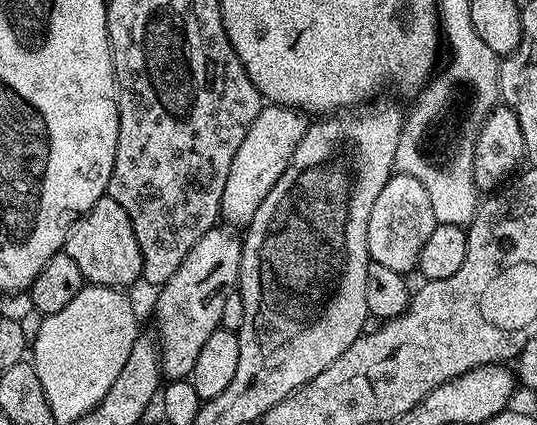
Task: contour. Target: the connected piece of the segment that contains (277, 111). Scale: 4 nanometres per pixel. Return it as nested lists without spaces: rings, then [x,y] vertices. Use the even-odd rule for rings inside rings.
[[[264,104],[257,119],[253,119],[253,127],[249,127],[245,139],[241,139],[241,147],[237,147],[237,155],[233,155],[233,164],[229,166],[229,179],[225,179],[219,209],[222,220],[227,219],[227,223],[233,227],[250,225],[257,207],[269,195],[269,191],[273,191],[277,179],[285,175],[285,167],[289,167],[289,159],[293,159],[293,151],[297,151],[308,124],[306,113],[284,105]]]

